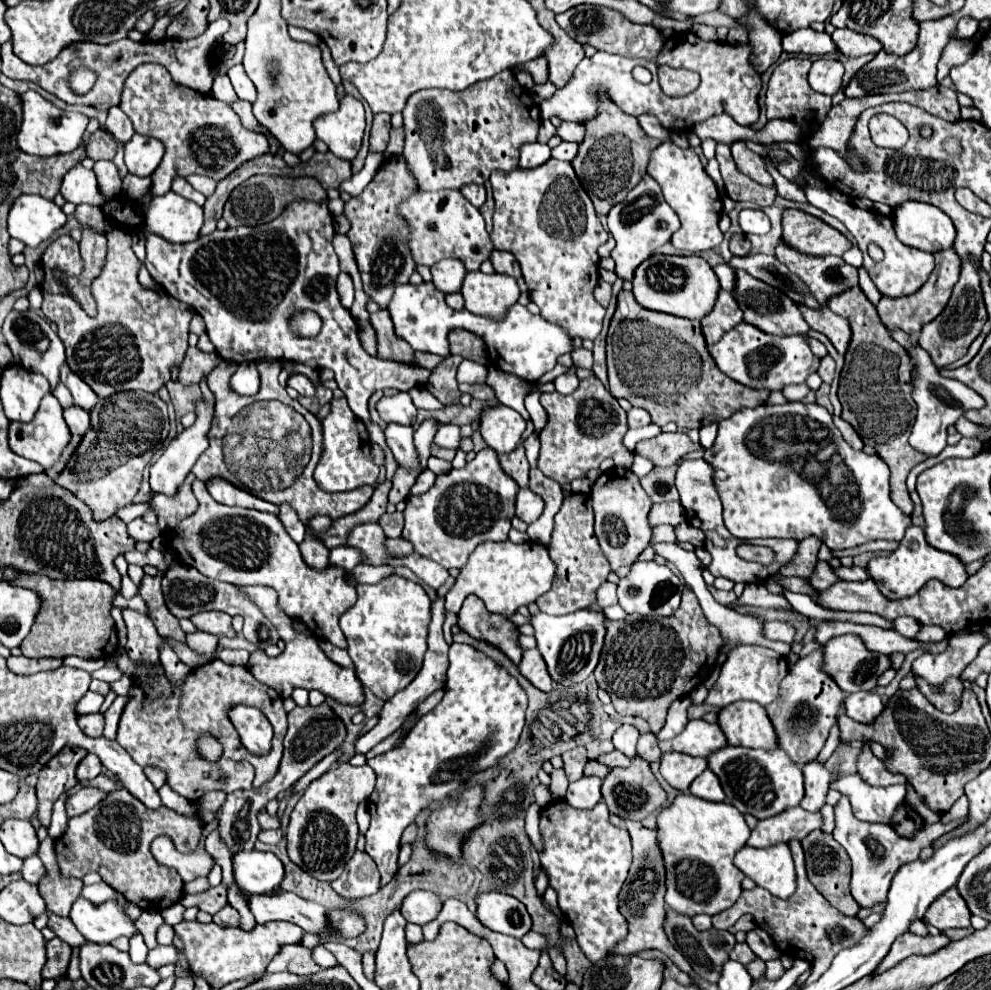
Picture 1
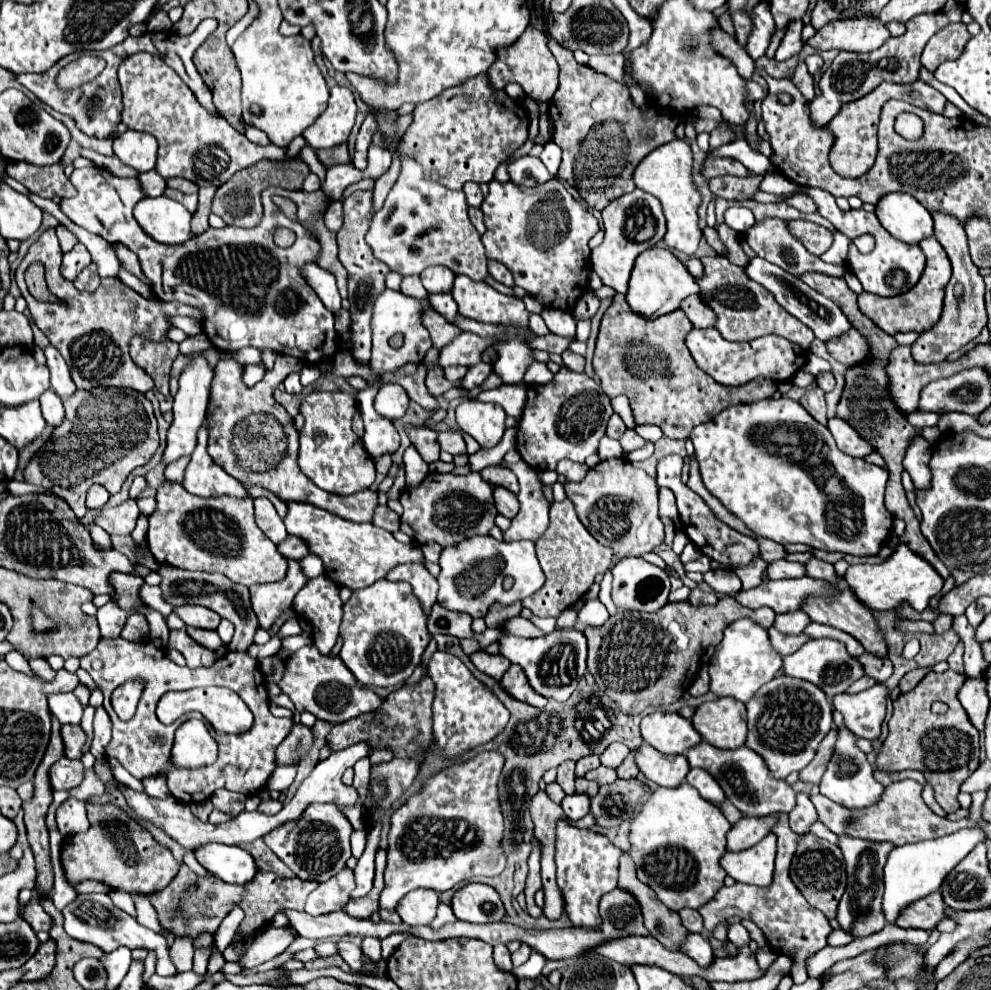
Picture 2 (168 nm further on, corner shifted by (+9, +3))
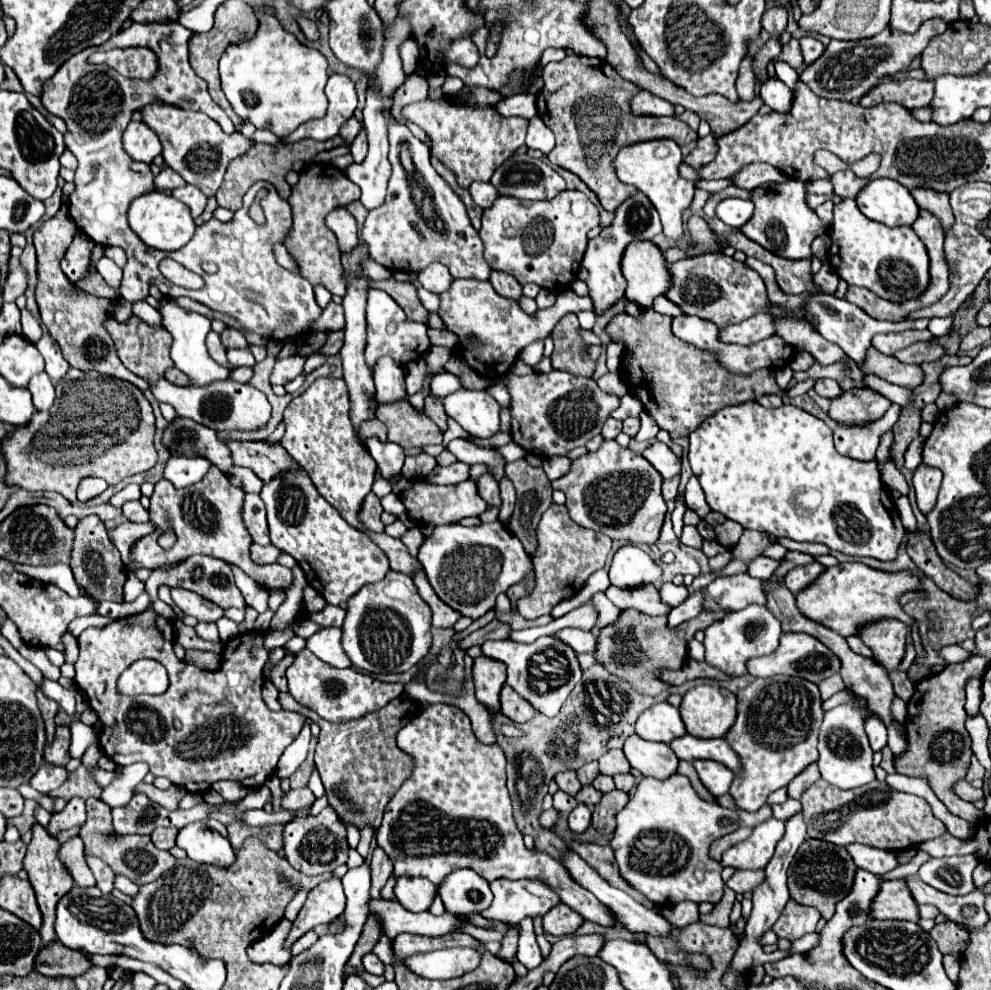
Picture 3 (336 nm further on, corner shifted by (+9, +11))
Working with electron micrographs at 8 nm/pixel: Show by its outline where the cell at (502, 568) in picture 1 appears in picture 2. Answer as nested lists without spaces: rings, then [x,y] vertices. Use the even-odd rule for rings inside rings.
[[[476,535],[460,541],[458,545],[450,545],[442,549],[440,555],[440,573],[438,573],[438,603],[450,611],[468,613],[472,617],[484,617],[488,607],[498,601],[502,605],[510,605],[514,601],[522,601],[530,597],[544,585],[544,573],[536,559],[532,541],[496,541],[490,535]],[[506,577],[514,579],[512,589],[504,591],[502,583]]]

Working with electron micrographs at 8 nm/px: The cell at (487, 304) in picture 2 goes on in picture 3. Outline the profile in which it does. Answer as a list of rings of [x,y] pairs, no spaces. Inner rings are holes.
[[[454,279],[452,287],[440,295],[442,305],[440,305],[440,317],[446,323],[446,327],[460,337],[462,343],[462,357],[464,361],[478,371],[478,375],[488,377],[488,379],[500,379],[510,367],[514,365],[518,353],[540,339],[546,339],[554,325],[572,311],[584,311],[584,309],[594,309],[594,303],[590,297],[578,297],[572,289],[566,293],[558,293],[556,303],[548,309],[536,311],[528,315],[522,311],[522,307],[516,301],[508,301],[506,297],[498,295],[490,281],[478,281],[478,279]],[[476,337],[484,345],[482,347],[468,347],[466,339]]]

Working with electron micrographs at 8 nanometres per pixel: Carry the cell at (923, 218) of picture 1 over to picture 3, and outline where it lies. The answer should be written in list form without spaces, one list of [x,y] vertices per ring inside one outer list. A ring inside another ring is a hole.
[[[894,179],[872,181],[864,193],[856,197],[856,203],[868,219],[888,227],[912,225],[920,213],[912,193]]]

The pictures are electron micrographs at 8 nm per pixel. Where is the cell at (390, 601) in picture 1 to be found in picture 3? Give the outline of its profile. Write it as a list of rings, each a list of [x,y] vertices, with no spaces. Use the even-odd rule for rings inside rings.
[[[390,571],[382,581],[362,587],[356,595],[348,599],[346,619],[342,625],[342,647],[350,657],[352,665],[368,671],[368,673],[404,673],[410,667],[418,665],[422,657],[430,651],[432,635],[430,635],[430,607],[418,595],[418,589],[410,575],[402,575]]]

